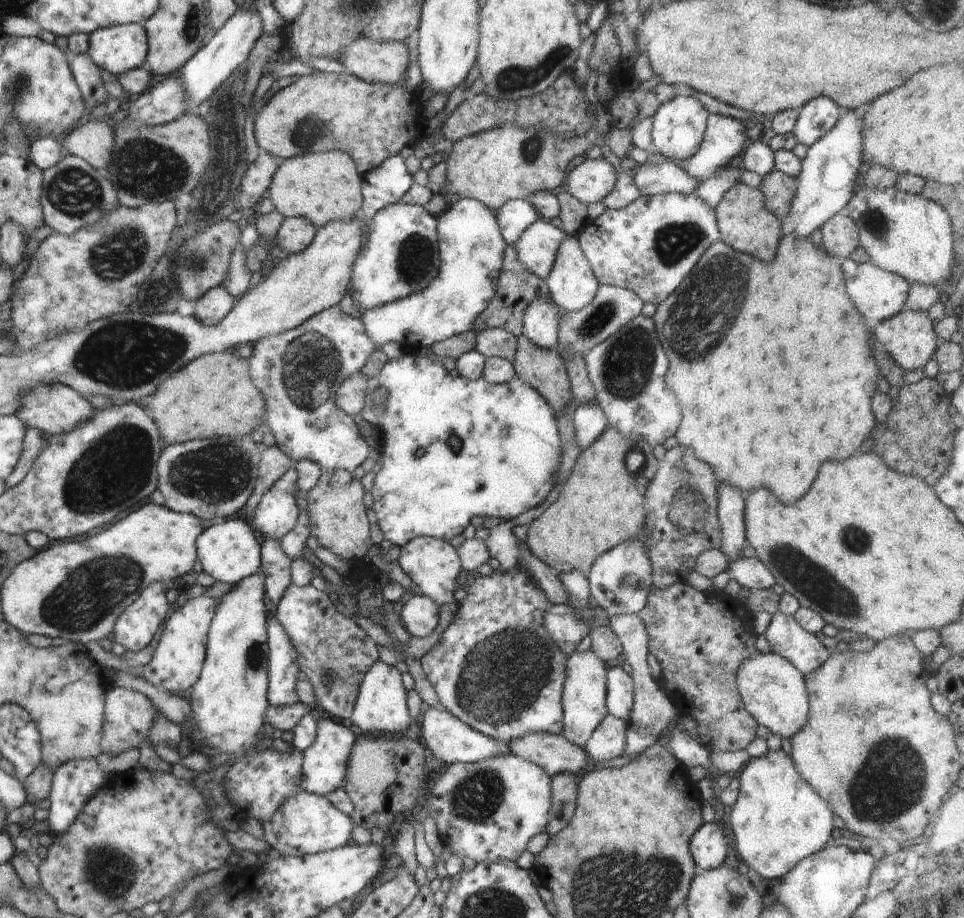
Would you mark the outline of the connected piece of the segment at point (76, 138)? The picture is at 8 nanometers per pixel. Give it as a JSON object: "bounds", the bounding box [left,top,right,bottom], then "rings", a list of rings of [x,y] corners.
{"bounds":[61,117,116,172],"rings":[[[91,117],[74,127],[61,140],[66,154],[83,158],[96,170],[104,172],[116,146],[116,131],[105,121]]]}

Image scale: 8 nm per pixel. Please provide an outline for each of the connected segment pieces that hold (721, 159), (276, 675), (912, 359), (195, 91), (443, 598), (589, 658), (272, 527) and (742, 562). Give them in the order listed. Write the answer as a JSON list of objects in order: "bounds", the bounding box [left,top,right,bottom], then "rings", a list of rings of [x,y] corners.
[{"bounds":[680,113,747,184],"rings":[[[710,113],[700,149],[691,158],[680,162],[682,170],[690,177],[693,177],[699,184],[717,176],[724,168],[728,168],[728,164],[734,158],[743,155],[742,150],[744,150],[744,143],[747,139],[746,132],[747,130],[742,125],[742,122],[736,118]]]},{"bounds":[267,617,302,707],"rings":[[[273,617],[267,621],[268,651],[268,702],[272,706],[287,707],[299,702],[297,695],[297,680],[302,673],[297,663],[297,652],[280,621]]]},{"bounds":[872,309,938,371],"rings":[[[903,309],[898,314],[873,326],[872,334],[880,348],[905,371],[918,370],[918,368],[924,367],[937,349],[938,336],[934,332],[933,326],[934,321],[930,318],[928,312],[923,313]]]},{"bounds":[180,7,264,112],"rings":[[[238,7],[225,26],[214,34],[214,37],[194,53],[194,56],[180,70],[180,76],[185,82],[185,103],[187,112],[196,112],[198,105],[208,100],[215,90],[222,86],[222,82],[246,63],[255,42],[264,33],[263,21],[259,12],[252,7]]]},{"bounds":[397,535,462,606],"rings":[[[424,535],[413,538],[400,549],[397,560],[400,568],[416,583],[423,595],[431,598],[439,606],[454,600],[454,592],[459,588],[456,578],[462,570],[457,549],[448,541]]]},{"bounds":[563,649,609,748],"rings":[[[590,649],[574,652],[567,658],[566,680],[563,686],[563,731],[566,740],[584,748],[590,735],[598,728],[600,721],[609,713],[606,706],[607,665]]]},{"bounds":[252,466,301,540],"rings":[[[292,466],[260,499],[252,518],[259,538],[280,540],[296,526],[299,513],[296,496],[301,495],[297,480],[297,470]]]},{"bounds":[727,557,776,591],"rings":[[[738,557],[729,563],[727,568],[728,576],[736,580],[740,586],[750,588],[754,591],[770,589],[776,583],[772,573],[762,564],[759,557]]]}]

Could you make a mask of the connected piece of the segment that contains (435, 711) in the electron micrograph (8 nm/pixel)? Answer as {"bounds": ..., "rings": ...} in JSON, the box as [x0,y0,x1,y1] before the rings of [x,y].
{"bounds":[421,706,510,763],"rings":[[[425,706],[424,716],[421,718],[423,737],[426,742],[425,747],[431,756],[438,758],[443,763],[475,763],[493,757],[510,753],[506,746],[498,746],[496,739],[484,736],[467,724],[464,724],[458,717],[450,714],[441,708]]]}

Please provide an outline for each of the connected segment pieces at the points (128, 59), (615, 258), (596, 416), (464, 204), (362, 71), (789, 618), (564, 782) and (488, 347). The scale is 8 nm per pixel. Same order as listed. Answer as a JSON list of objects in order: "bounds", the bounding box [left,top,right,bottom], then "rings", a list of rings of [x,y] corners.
[{"bounds":[87,23,149,76],"rings":[[[129,23],[102,28],[88,34],[87,53],[101,69],[118,76],[132,71],[147,60],[149,44],[145,28]]]},{"bounds":[577,193,720,305],"rings":[[[665,193],[655,196],[640,196],[622,209],[606,209],[596,220],[589,220],[584,230],[577,235],[578,244],[588,260],[599,285],[614,285],[634,292],[643,303],[660,305],[682,280],[692,272],[704,250],[710,244],[720,242],[720,230],[715,210],[703,203],[695,193]]]},{"bounds":[572,401,608,450],"rings":[[[596,401],[579,404],[574,410],[572,424],[574,424],[572,428],[576,432],[576,442],[578,442],[580,450],[588,448],[608,428],[608,420]]]},{"bounds":[363,197,506,354],"rings":[[[462,197],[448,204],[436,220],[441,261],[436,278],[422,292],[363,312],[364,330],[376,345],[397,342],[404,354],[411,354],[422,346],[471,332],[474,320],[494,296],[506,243],[493,212],[478,200]]]},{"bounds":[340,36,410,85],"rings":[[[358,36],[342,49],[340,62],[348,74],[365,82],[396,85],[406,80],[410,54],[404,41],[376,42]]]},{"bounds":[764,613,831,676],"rings":[[[776,613],[773,615],[764,635],[772,647],[771,651],[789,660],[803,676],[822,666],[831,655],[814,633],[808,632],[805,628],[802,628],[801,624],[798,624],[794,615]]]},{"bounds":[546,773,578,834],"rings":[[[570,773],[551,777],[552,800],[546,828],[548,834],[560,832],[572,818],[577,805],[578,776]]]},{"bounds":[475,328,517,363],"rings":[[[484,328],[476,333],[475,351],[480,352],[485,358],[502,358],[513,363],[517,347],[517,338],[502,328]]]}]

